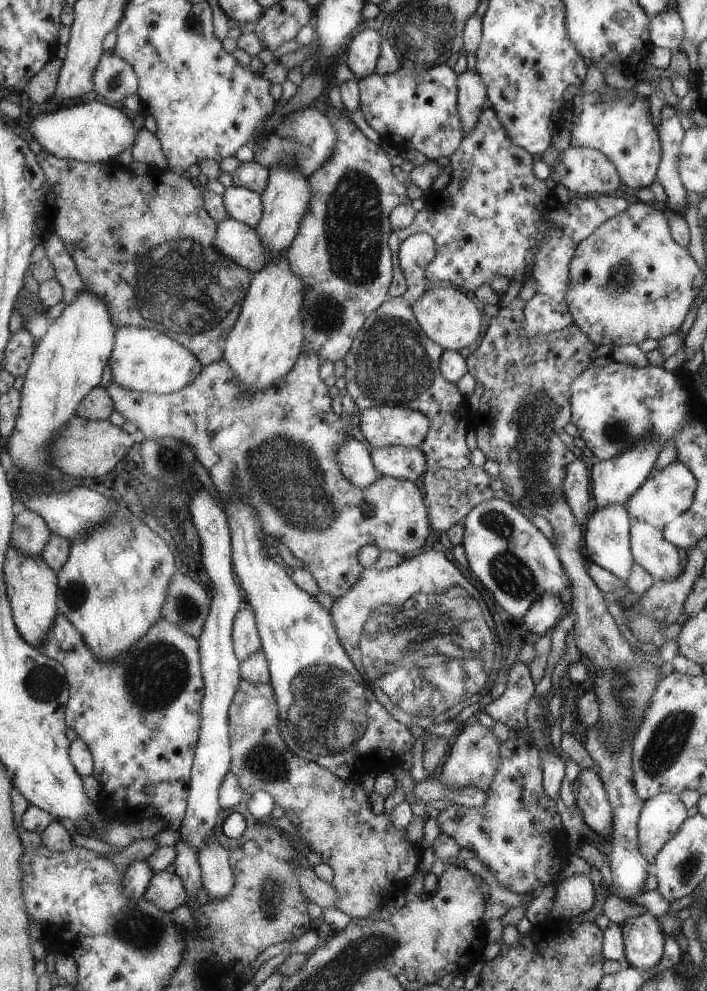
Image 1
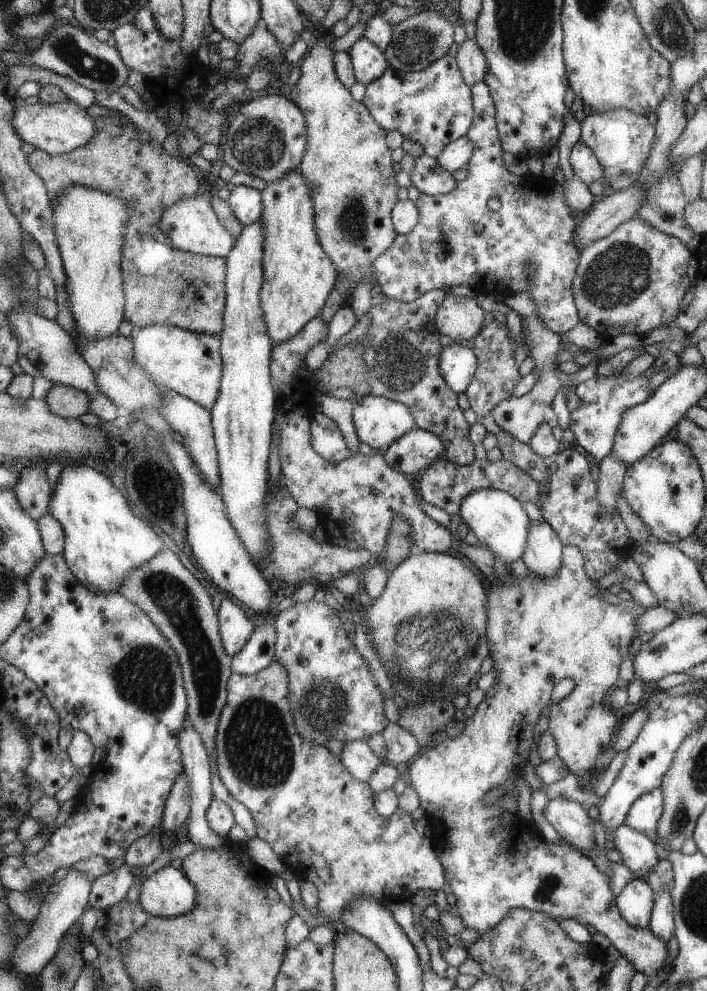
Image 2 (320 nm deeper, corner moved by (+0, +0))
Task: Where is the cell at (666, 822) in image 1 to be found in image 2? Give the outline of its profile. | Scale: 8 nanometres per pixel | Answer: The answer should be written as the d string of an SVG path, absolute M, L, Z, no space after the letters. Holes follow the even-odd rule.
M659 787L640 794L629 806L625 825L649 836L656 829L657 819L662 811L662 792Z

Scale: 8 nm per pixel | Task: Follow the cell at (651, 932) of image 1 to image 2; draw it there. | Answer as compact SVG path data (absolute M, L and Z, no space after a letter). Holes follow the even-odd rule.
M634 877L615 897L620 915L634 927L647 927L653 904L653 886Z

